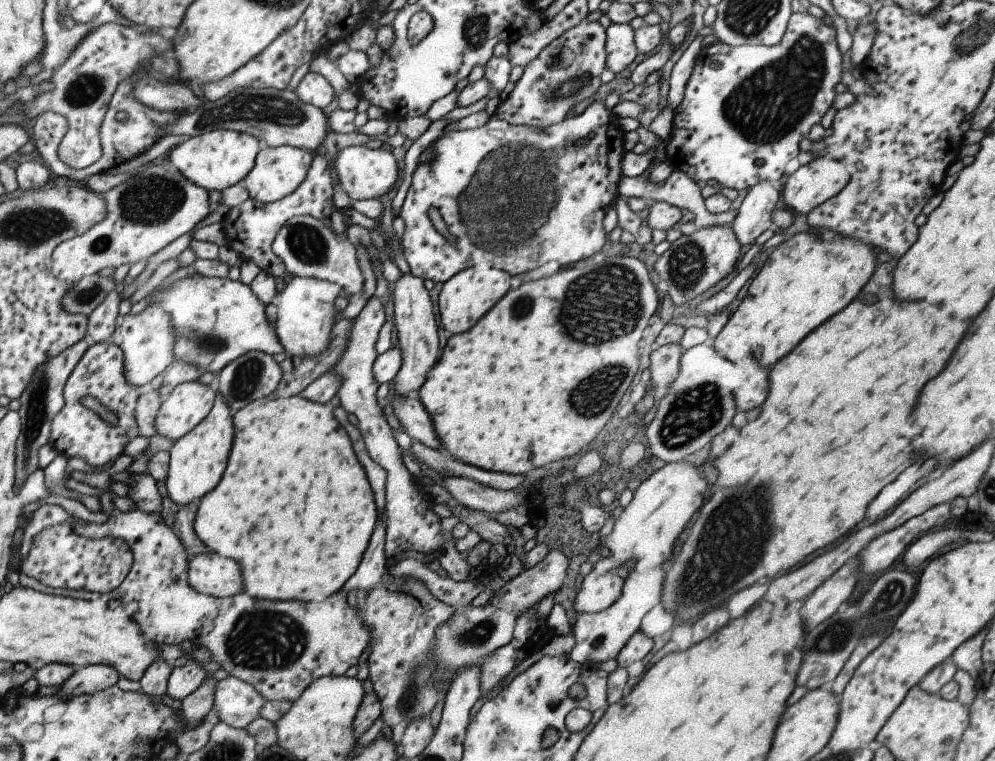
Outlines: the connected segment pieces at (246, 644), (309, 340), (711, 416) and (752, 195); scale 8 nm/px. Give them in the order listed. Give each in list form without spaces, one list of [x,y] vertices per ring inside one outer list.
[[[44,503],[32,512],[32,516],[27,522],[25,530],[23,530],[18,559],[27,556],[29,548],[31,548],[31,542],[33,542],[33,536],[37,536],[41,530],[45,530],[49,526],[55,526],[55,524],[67,524],[67,526],[71,526],[71,530],[75,532],[75,535],[91,539],[110,536],[122,540],[125,546],[129,546],[132,554],[128,574],[125,575],[125,578],[115,590],[104,596],[86,591],[54,590],[25,576],[24,572],[18,571],[21,587],[30,588],[48,595],[61,595],[92,601],[102,607],[115,607],[117,610],[122,611],[132,623],[137,622],[137,626],[141,628],[141,634],[145,636],[147,643],[178,645],[183,640],[185,642],[192,641],[195,648],[200,646],[205,648],[209,652],[211,660],[217,662],[227,674],[251,684],[267,701],[287,700],[292,703],[297,700],[297,697],[313,680],[323,676],[341,676],[347,668],[357,665],[359,654],[369,645],[371,632],[363,624],[363,620],[359,622],[359,616],[345,602],[346,595],[343,588],[339,588],[335,592],[335,596],[331,596],[329,600],[321,600],[319,604],[261,600],[261,598],[251,596],[251,590],[249,590],[249,594],[242,591],[227,598],[199,594],[187,584],[188,559],[181,541],[160,521],[160,516],[157,516],[157,514],[143,514],[139,509],[131,510],[131,512],[120,512],[114,507],[107,520],[102,524],[98,524],[81,519],[75,520],[63,508]]]
[[[293,277],[289,284],[276,291],[273,301],[277,305],[274,320],[275,336],[283,347],[286,355],[299,356],[299,358],[315,358],[319,356],[327,344],[329,334],[335,322],[333,294],[331,284],[319,278]]]
[[[711,344],[689,348],[679,360],[677,376],[671,380],[657,408],[651,411],[653,418],[646,425],[649,450],[665,463],[683,460],[731,424],[736,411],[729,381],[729,364],[719,358]]]
[[[757,182],[747,189],[734,219],[729,224],[739,246],[753,244],[762,232],[772,228],[771,211],[779,200],[776,182]]]

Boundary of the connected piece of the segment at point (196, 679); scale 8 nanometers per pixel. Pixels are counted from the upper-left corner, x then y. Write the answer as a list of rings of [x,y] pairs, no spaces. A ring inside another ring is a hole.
[[[188,660],[183,666],[173,666],[166,682],[166,695],[181,700],[193,692],[206,678],[201,664]]]

